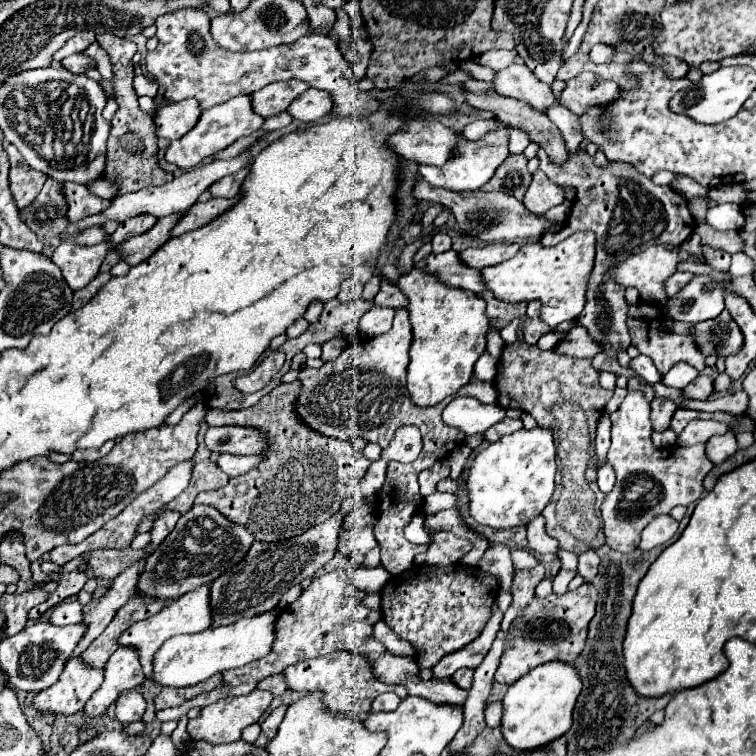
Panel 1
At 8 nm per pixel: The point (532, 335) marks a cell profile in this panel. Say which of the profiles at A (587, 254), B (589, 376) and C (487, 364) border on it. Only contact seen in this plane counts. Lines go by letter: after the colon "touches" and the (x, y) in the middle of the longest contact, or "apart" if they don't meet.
A: touches (540, 312)
B: touches (526, 341)
C: apart

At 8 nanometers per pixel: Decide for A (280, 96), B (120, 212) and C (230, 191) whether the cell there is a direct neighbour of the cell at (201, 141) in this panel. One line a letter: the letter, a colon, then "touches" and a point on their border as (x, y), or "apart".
A: touches (255, 110)
B: touches (196, 165)
C: apart

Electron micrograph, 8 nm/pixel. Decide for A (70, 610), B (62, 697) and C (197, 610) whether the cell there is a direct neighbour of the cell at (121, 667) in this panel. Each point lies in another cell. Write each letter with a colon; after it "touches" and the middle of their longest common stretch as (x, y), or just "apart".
A: apart
B: touches (96, 689)
C: touches (138, 656)

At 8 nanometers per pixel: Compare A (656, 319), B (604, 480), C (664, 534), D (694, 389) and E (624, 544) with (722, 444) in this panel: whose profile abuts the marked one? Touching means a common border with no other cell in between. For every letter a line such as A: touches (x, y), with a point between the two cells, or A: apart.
A: apart
B: apart
C: apart
D: apart
E: touches (706, 455)

